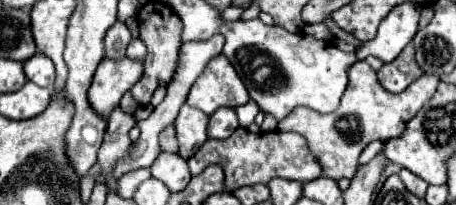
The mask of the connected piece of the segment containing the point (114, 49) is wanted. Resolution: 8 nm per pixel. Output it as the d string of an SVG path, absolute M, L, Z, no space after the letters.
M117 21L105 35L105 57L109 59L125 57L125 47L129 45L129 41L131 41L129 29L125 27L125 23Z

